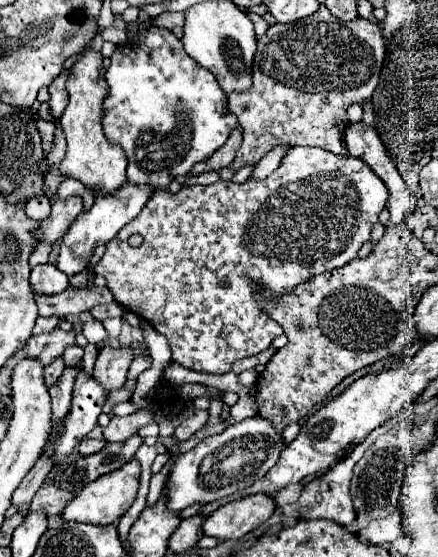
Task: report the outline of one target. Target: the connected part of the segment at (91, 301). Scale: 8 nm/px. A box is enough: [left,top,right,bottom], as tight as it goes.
[34,287,114,317]

